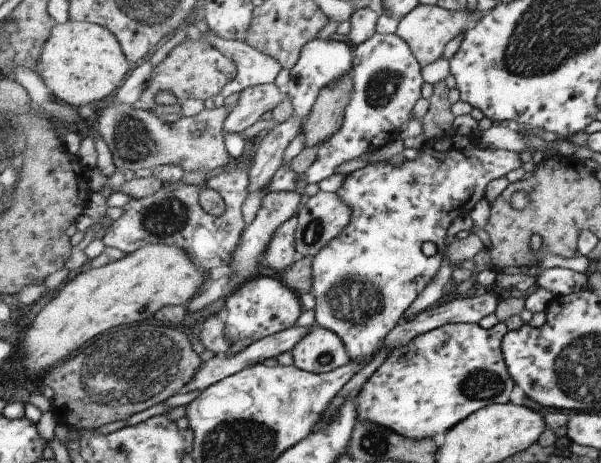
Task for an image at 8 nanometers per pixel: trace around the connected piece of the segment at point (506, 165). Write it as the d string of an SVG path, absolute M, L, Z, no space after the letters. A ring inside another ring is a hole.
M450 131L443 137L439 137L439 139L426 142L422 147L422 152L419 157L414 161L404 160L403 164L399 165L399 167L381 161L380 163L373 163L373 165L365 166L363 169L354 171L345 177L342 186L336 193L341 199L345 199L347 205L353 209L353 219L351 219L351 223L347 225L343 233L335 237L335 239L314 258L313 287L311 293L316 299L316 304L314 306L314 313L316 315L315 322L320 327L329 328L330 331L340 336L340 339L344 341L348 349L351 360L361 363L363 367L372 361L377 351L379 351L379 347L381 347L381 345L385 343L385 339L389 337L389 333L403 321L403 313L407 311L408 307L411 307L411 305L415 303L415 299L425 291L425 287L437 277L437 273L439 273L439 269L441 269L441 265L443 265L443 259L445 259L445 243L447 243L445 239L447 239L447 231L449 231L449 227L453 225L453 221L455 221L457 217L469 216L475 204L485 199L487 185L489 185L493 179L505 177L506 173L523 165L517 154L518 153L509 150L483 149L483 147L479 145L479 139L477 139L477 137L463 137L463 135L459 135L459 133ZM427 242L433 243L437 249L436 253L431 255L431 257L427 257L427 255L423 253L423 245Z

